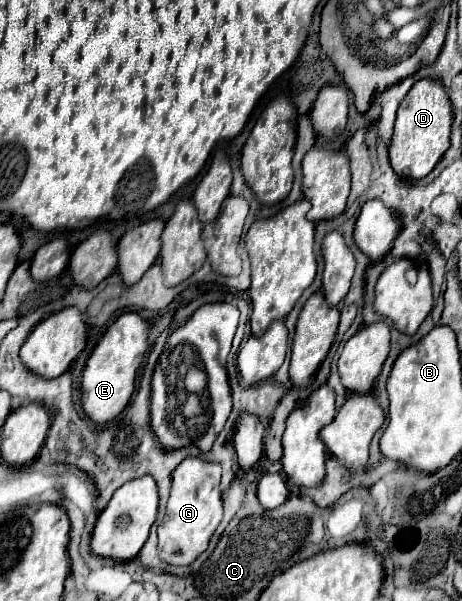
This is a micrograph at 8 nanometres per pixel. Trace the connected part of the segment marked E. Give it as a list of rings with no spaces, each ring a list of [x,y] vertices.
[[[125,312],[113,322],[113,326],[109,326],[109,330],[105,332],[105,336],[99,340],[93,354],[89,356],[81,378],[81,392],[83,392],[81,404],[85,414],[95,424],[107,424],[115,420],[129,404],[131,394],[135,390],[137,368],[143,360],[143,354],[147,352],[147,332],[149,332],[149,324],[141,320],[139,314]]]

